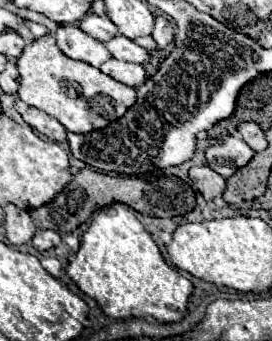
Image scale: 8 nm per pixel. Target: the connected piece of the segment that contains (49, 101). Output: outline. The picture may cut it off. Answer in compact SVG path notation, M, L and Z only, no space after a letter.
M53 34L35 38L29 46L25 46L21 58L17 60L17 70L21 74L17 96L25 104L57 118L69 132L85 134L97 128L105 128L109 122L121 118L127 108L131 108L131 104L135 104L135 88L113 80L87 62L65 56L57 48Z

